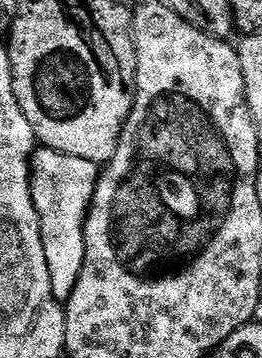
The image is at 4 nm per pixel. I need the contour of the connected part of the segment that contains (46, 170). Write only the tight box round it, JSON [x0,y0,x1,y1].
[30,147,99,302]

